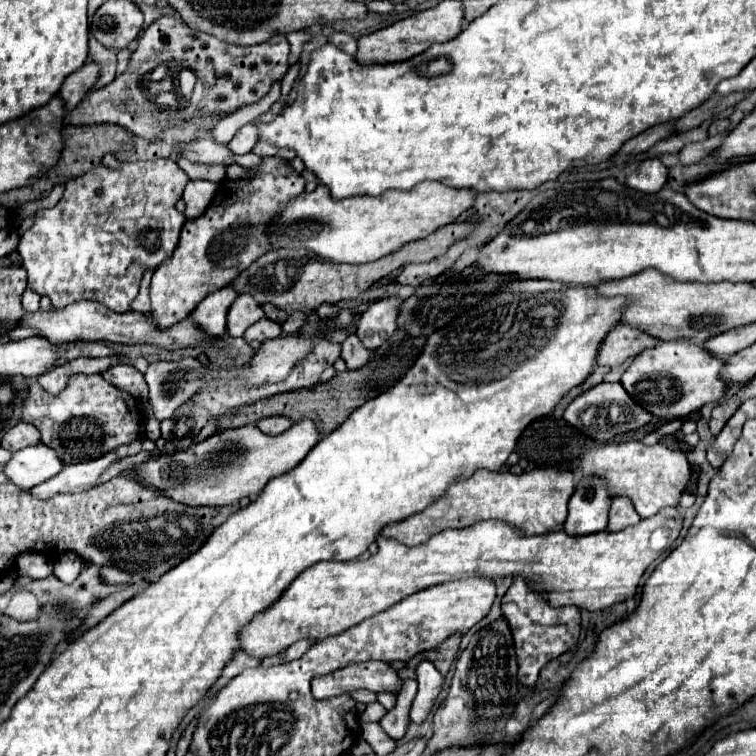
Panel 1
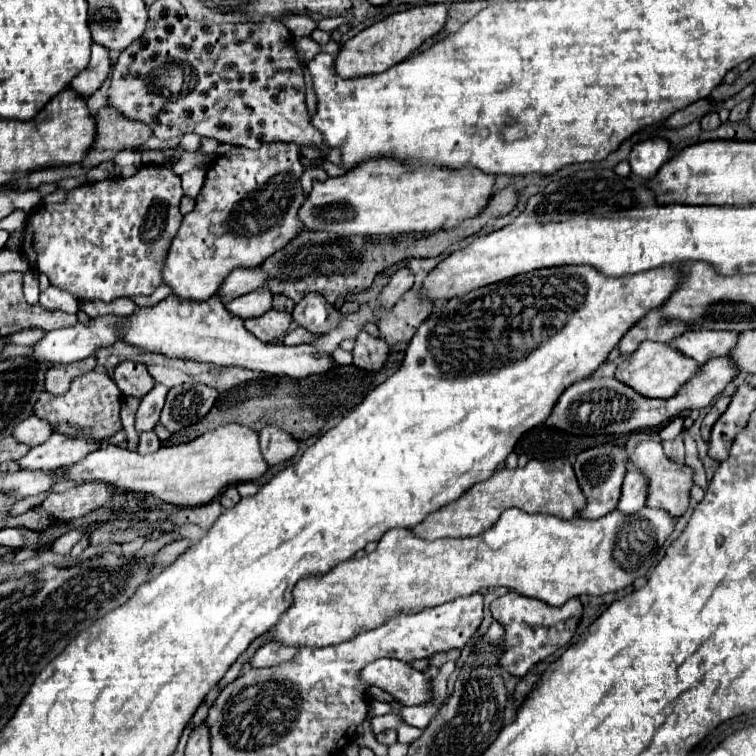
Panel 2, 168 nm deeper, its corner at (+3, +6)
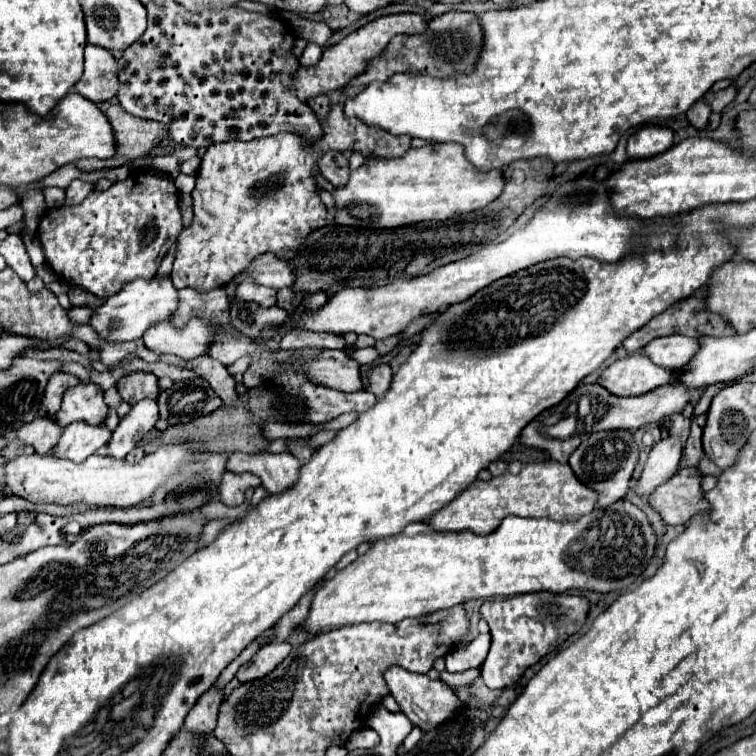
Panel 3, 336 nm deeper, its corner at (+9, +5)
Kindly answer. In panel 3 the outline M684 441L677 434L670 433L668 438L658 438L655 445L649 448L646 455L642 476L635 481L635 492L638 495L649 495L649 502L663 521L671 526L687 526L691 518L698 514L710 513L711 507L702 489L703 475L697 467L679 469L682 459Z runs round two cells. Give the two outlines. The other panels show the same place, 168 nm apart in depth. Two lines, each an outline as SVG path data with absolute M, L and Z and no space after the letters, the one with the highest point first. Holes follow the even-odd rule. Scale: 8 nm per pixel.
M670 433L668 438L656 440L655 445L648 450L650 456L645 456L646 462L642 476L635 481L635 492L638 495L651 495L657 486L678 473L683 445L683 439L673 433Z
M697 467L678 469L677 474L674 474L667 482L657 486L656 490L653 490L653 493L649 495L651 507L661 515L666 524L687 526L694 516L710 513L711 507L703 492L702 481L703 475Z

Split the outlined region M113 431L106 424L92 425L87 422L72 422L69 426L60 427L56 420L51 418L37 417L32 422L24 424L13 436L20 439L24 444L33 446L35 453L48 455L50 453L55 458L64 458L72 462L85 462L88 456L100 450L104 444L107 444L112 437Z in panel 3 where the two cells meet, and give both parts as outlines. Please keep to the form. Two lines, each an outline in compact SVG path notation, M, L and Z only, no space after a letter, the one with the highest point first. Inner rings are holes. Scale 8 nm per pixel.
M37 417L32 422L24 424L18 431L15 431L13 436L20 439L24 444L33 446L35 453L40 455L48 455L56 446L57 441L60 441L63 427L56 423L56 420L51 418Z
M72 422L63 427L60 441L52 452L55 458L64 458L72 462L85 462L88 456L100 450L112 437L113 431L106 424L92 425L87 422Z

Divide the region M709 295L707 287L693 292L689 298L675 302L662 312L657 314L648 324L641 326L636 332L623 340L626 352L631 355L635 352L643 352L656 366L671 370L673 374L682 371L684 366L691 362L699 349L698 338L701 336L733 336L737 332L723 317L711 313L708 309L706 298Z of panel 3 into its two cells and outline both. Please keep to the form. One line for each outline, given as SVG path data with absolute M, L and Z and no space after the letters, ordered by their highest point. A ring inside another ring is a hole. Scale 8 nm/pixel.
M703 287L693 292L689 298L675 302L673 306L668 307L667 310L661 314L657 314L648 324L641 326L641 328L632 333L632 335L625 338L621 346L631 355L641 351L644 349L644 346L647 346L648 342L655 340L655 338L660 338L661 336L683 335L698 339L701 336L722 337L737 334L723 317L709 311L706 303L708 295L709 291L707 287Z
M669 335L655 338L641 350L656 366L671 370L673 374L682 371L691 362L699 349L698 339L683 335Z

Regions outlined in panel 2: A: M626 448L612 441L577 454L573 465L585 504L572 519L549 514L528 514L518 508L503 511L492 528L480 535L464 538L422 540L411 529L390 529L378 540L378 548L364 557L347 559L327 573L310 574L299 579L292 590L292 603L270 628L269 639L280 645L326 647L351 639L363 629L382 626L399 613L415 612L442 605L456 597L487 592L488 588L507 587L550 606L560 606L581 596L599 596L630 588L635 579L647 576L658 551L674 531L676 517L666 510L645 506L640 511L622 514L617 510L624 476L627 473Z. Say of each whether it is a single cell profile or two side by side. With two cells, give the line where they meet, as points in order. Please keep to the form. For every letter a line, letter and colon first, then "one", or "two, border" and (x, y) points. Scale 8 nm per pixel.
A: two, border (616, 510), (612, 510), (594, 519), (577, 516)

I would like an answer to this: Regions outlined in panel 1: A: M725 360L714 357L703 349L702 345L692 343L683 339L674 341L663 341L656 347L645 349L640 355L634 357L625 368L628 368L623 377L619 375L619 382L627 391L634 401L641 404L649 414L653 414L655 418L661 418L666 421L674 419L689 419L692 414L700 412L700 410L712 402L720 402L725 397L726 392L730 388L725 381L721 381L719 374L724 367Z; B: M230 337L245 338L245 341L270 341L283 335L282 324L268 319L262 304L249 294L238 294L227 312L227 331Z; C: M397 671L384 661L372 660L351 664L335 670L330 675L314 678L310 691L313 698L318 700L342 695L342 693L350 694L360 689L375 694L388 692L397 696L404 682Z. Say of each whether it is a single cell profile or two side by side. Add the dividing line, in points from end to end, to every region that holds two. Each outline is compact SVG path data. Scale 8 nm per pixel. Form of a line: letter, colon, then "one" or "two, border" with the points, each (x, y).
A: one
B: two, border (265, 316), (251, 324), (242, 335)
C: one

